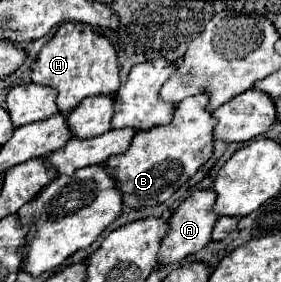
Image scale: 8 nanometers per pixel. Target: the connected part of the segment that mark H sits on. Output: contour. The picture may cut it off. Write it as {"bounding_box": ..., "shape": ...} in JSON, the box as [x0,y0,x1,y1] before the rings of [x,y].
{"bounding_box":[31,23,121,115],"shape":[[[65,23],[57,29],[53,39],[43,45],[41,53],[37,55],[35,67],[31,71],[31,81],[37,85],[47,85],[57,91],[57,107],[61,115],[67,115],[75,109],[85,97],[91,95],[113,95],[121,81],[119,81],[119,65],[117,53],[109,39],[97,35],[87,25]]]}

